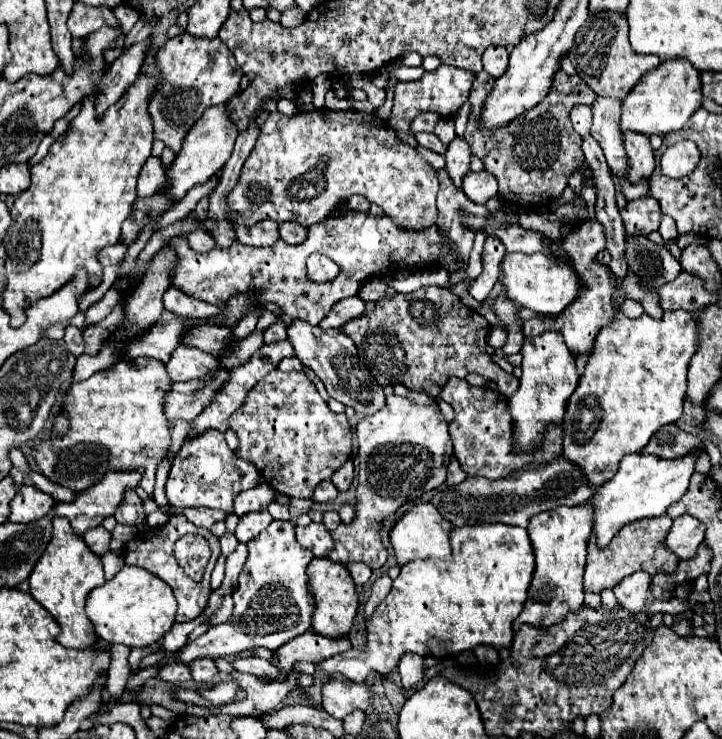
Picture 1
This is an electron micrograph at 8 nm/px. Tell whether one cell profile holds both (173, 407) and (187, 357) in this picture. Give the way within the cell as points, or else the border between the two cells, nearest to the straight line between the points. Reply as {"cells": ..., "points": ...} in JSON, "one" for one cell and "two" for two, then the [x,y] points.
{"cells":"two","points":[[171,382],[206,379],[221,367]]}

